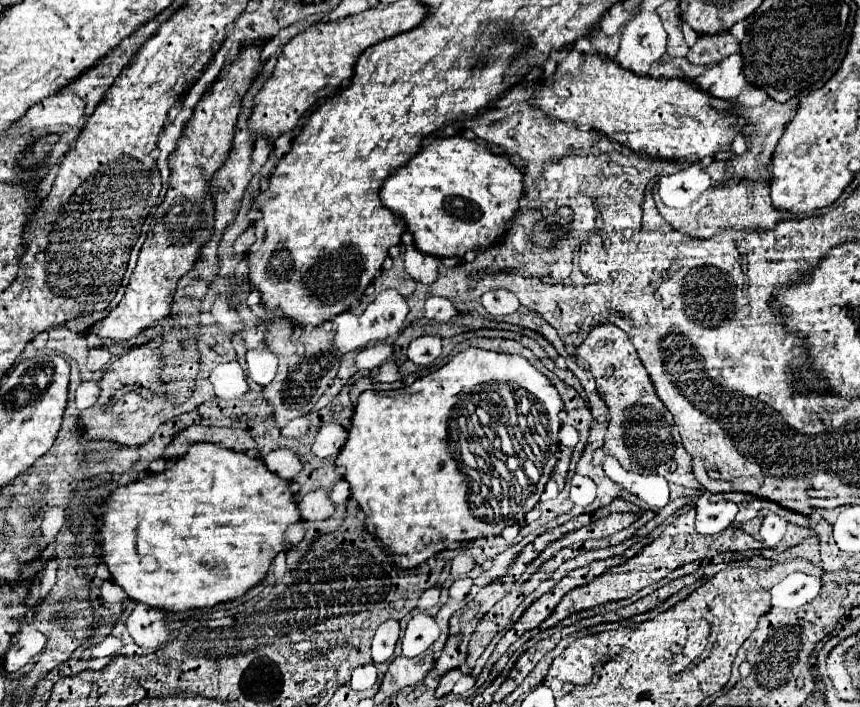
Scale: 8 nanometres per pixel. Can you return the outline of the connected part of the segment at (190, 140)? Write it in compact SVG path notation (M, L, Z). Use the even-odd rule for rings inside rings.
M259 47L243 49L227 69L225 77L215 81L209 95L195 107L195 113L187 123L177 149L169 157L169 189L155 213L155 227L147 233L147 239L141 247L137 267L127 283L127 291L121 303L105 319L91 327L91 331L101 339L131 339L141 331L159 325L159 321L171 313L177 281L189 269L193 269L199 259L199 249L211 239L215 205L211 201L211 193L207 193L207 185L231 151L235 117L239 115L243 95L259 71L259 53Z

